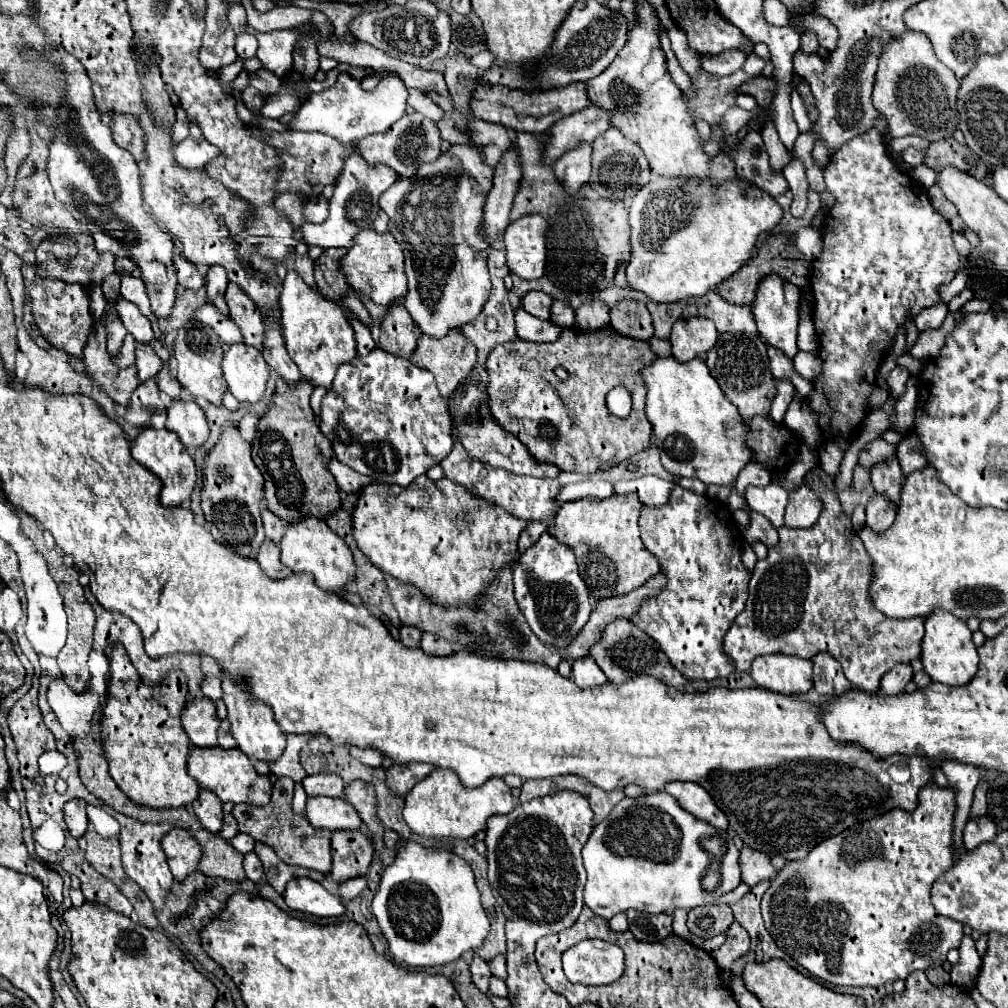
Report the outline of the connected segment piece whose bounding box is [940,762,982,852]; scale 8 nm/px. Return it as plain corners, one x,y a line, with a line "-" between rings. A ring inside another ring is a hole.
942,762
944,770
954,794
956,794
956,812
954,812
954,852
962,846
962,830
970,818
970,806
974,798
974,788
980,782
980,768
964,766
958,762

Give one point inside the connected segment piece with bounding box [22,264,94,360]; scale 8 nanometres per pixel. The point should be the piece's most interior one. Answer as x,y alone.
60,309

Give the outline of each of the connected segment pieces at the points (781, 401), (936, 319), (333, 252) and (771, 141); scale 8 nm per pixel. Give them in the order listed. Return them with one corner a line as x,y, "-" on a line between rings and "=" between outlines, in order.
774,379
774,382
777,393
772,402
770,417
774,422
781,423
785,411
795,397
795,387
789,381
=
938,302
936,306
930,306
930,308
924,308
916,318
916,326
918,330
930,330
930,328
940,328
944,318
948,314
948,306
944,302
=
324,248
322,256
314,262
314,278
318,290
334,302
340,302
340,294
346,292
348,282
340,270
340,258
346,254
346,248
=
768,120
764,130
762,130
762,138
764,138
764,144
766,144
766,152
770,156
770,166
776,170
776,172
782,172
782,168
786,164
792,162
792,154
790,150
780,142
778,134
776,134
776,128
772,126
772,122

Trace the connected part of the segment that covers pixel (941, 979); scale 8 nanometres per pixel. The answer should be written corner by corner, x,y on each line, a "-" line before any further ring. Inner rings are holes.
942,967
930,968
925,971
928,980
936,987
942,987
950,983
950,974

